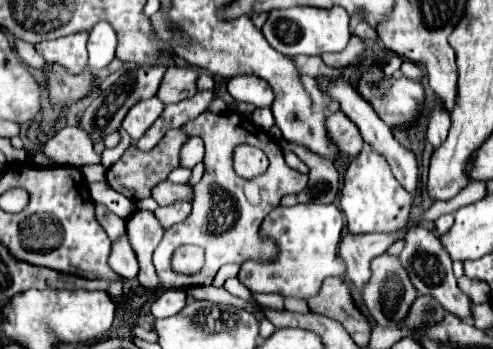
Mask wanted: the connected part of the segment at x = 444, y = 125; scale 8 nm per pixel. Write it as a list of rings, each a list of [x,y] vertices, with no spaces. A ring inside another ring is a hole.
[[[438,102],[436,108],[434,108],[432,114],[430,114],[426,138],[428,138],[428,142],[430,142],[434,148],[438,148],[438,146],[446,140],[448,130],[450,130],[450,114],[444,110],[442,102]]]

